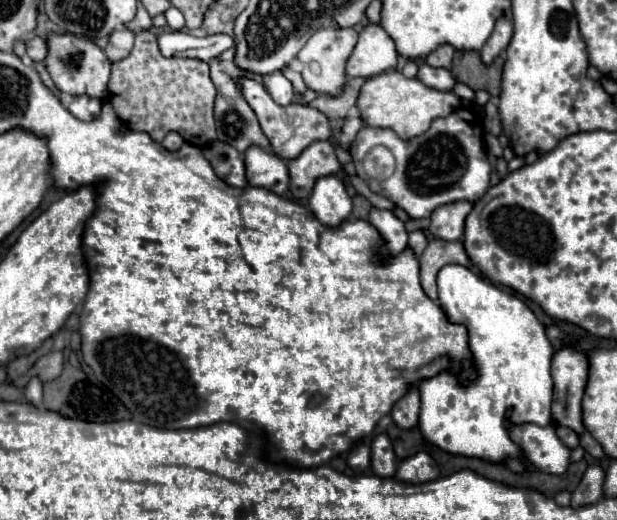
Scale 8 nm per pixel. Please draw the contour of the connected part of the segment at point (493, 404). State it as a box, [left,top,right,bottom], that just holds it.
[419,265,553,463]

